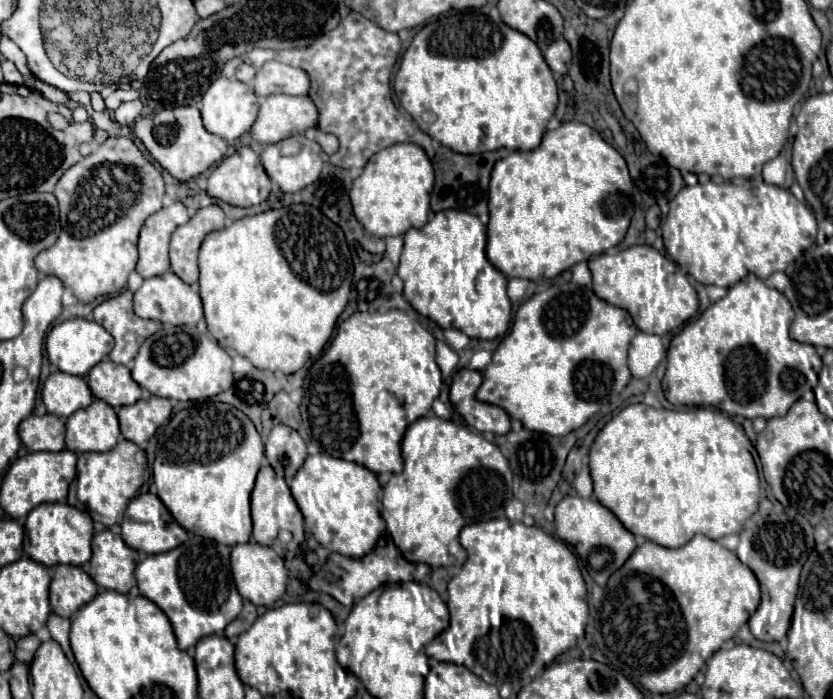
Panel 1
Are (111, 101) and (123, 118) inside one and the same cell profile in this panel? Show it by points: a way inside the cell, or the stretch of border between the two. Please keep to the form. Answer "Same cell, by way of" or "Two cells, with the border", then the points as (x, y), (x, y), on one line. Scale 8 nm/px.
Two cells, with the border (112, 114), (114, 114), (114, 112), (122, 104), (124, 104), (124, 102), (139, 99)

